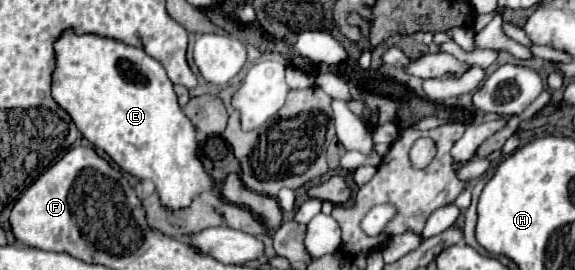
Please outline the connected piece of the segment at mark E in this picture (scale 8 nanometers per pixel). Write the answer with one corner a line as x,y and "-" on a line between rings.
68,29
64,31
56,41
54,41
54,55
56,55
56,65
54,65
54,71
52,71
52,99
72,117
72,121
76,123
78,131
94,145
94,147
100,147
104,153
110,155
111,161
120,167
121,171
132,173
134,177
138,179
150,179
154,185
156,185
156,191
162,199
162,205
170,207
170,209
180,209
180,207
188,207
192,197
196,193
202,193
202,191
212,191
214,187
214,181
210,179
210,175
204,171
200,159
198,159
198,141
196,141
196,129
192,127
190,119
182,113
178,101
176,101
176,93
172,89
172,81
168,79
164,67
154,59
150,57
144,49
138,49
138,47
130,47
122,41
116,41
112,37
100,37
96,33
76,33
74,29

